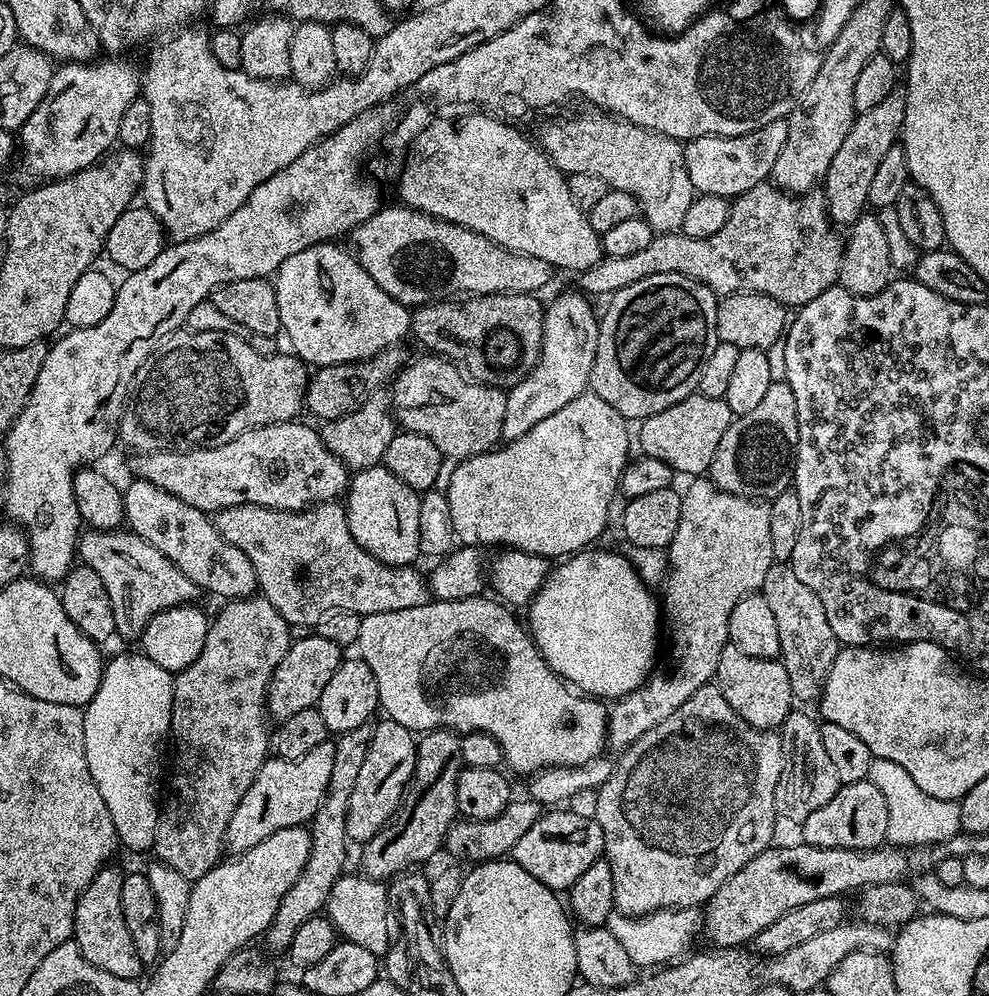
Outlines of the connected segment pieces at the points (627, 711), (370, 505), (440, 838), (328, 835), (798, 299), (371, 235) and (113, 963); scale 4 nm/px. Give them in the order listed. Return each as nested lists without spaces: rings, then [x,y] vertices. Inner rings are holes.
[[[696,478],[688,489],[683,489],[682,518],[678,518],[678,534],[674,534],[666,551],[668,554],[668,575],[662,581],[662,616],[666,628],[672,631],[672,673],[669,676],[649,675],[638,690],[621,696],[611,705],[608,714],[609,749],[623,750],[632,745],[646,730],[654,730],[658,722],[664,722],[706,683],[715,677],[718,658],[728,645],[730,610],[742,602],[752,592],[760,592],[766,582],[766,574],[774,563],[770,550],[770,510],[763,500],[753,500],[751,496],[735,496],[717,488],[708,478]]]
[[[383,466],[367,468],[355,473],[351,477],[346,489],[346,511],[348,513],[348,525],[354,542],[362,550],[369,552],[378,562],[388,564],[391,568],[406,568],[415,565],[416,556],[421,555],[420,543],[418,542],[418,506],[420,496],[406,482],[394,478],[390,470]]]
[[[438,728],[435,732],[426,732],[419,737],[416,745],[416,765],[412,780],[408,783],[404,799],[396,810],[396,815],[380,829],[380,833],[363,845],[364,853],[360,856],[360,864],[363,875],[371,880],[381,882],[391,881],[402,872],[407,872],[413,866],[424,866],[428,859],[439,848],[445,847],[448,832],[453,824],[457,823],[458,813],[456,810],[456,783],[462,767],[460,758],[460,736],[449,732],[446,728]]]
[[[367,723],[335,737],[334,770],[330,770],[328,789],[310,821],[310,858],[302,874],[298,874],[298,882],[294,882],[286,898],[282,898],[282,906],[278,906],[278,914],[274,914],[272,925],[268,927],[266,941],[268,940],[269,953],[287,953],[290,942],[294,942],[294,934],[298,934],[298,926],[302,926],[302,922],[317,915],[327,905],[334,882],[338,882],[338,878],[345,875],[344,859],[347,858],[350,847],[346,830],[346,810],[350,806],[350,794],[354,794],[354,786],[358,783],[362,762],[366,762],[366,750],[370,750],[372,730],[373,725]]]
[[[765,182],[735,197],[731,206],[726,226],[722,226],[718,234],[710,234],[710,238],[690,238],[683,234],[653,235],[650,246],[645,246],[641,252],[630,254],[627,258],[601,258],[597,264],[579,273],[579,291],[589,298],[597,298],[603,292],[611,294],[630,286],[630,282],[650,278],[650,274],[673,272],[702,282],[717,294],[757,292],[774,298],[789,309],[798,310],[839,281],[845,241],[836,233],[839,231],[828,218],[828,204],[823,191],[793,194],[777,188],[771,182]]]
[[[407,206],[400,208],[381,207],[365,224],[353,228],[350,239],[356,243],[354,255],[360,264],[398,302],[407,304],[415,310],[421,306],[447,301],[456,298],[459,292],[468,292],[472,296],[494,296],[498,292],[527,292],[539,293],[552,280],[554,269],[551,264],[542,262],[542,258],[523,256],[517,252],[507,252],[502,246],[490,242],[482,234],[470,231],[457,224],[445,220],[435,220],[425,212]]]
[[[112,867],[102,869],[80,895],[72,935],[86,962],[98,966],[98,970],[106,970],[106,974],[114,974],[114,978],[135,980],[141,975],[140,971],[145,971],[146,965],[138,958],[130,930],[126,930],[126,918],[122,918],[122,882],[125,873]]]

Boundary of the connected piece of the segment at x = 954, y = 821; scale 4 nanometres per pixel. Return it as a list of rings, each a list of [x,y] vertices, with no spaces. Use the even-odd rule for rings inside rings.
[[[873,759],[868,779],[878,786],[878,790],[882,790],[882,798],[886,798],[889,845],[911,850],[917,846],[943,844],[961,831],[959,803],[955,800],[939,800],[926,794],[926,790],[921,790],[918,782],[914,782],[914,778],[910,778],[910,774],[906,774],[898,762]]]

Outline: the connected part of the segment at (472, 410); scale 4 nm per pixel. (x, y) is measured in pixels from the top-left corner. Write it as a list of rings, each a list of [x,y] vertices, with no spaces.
[[[424,354],[421,360],[415,360],[397,375],[390,388],[390,407],[397,425],[405,432],[417,432],[430,438],[430,442],[438,446],[445,458],[452,459],[453,456],[456,462],[491,452],[497,447],[502,440],[502,418],[506,418],[505,393],[498,388],[487,388],[484,384],[470,382],[457,365],[439,354]]]

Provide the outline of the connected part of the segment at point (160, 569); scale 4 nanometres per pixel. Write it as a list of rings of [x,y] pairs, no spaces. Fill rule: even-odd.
[[[88,530],[79,537],[78,556],[83,567],[94,570],[110,594],[110,610],[114,610],[116,636],[124,640],[139,641],[144,628],[162,610],[179,604],[192,604],[202,590],[178,566],[169,562],[150,542],[131,530]],[[84,559],[84,560],[83,560]]]

